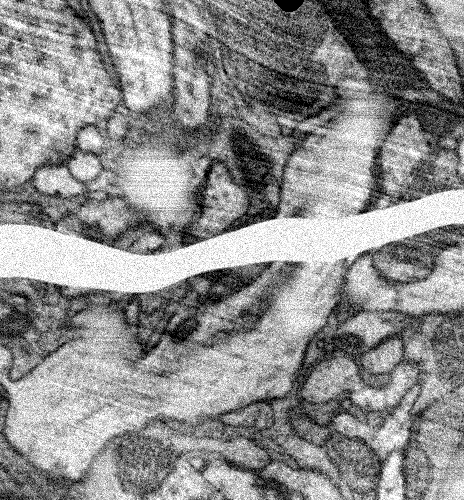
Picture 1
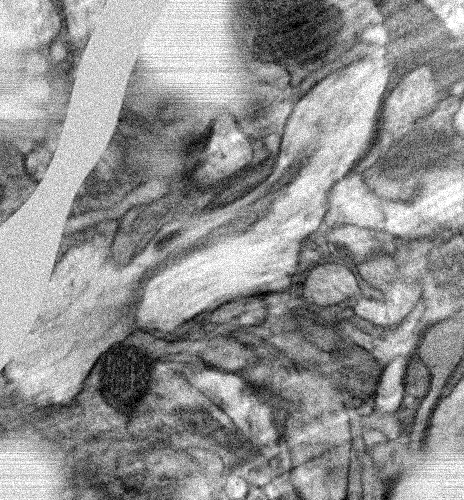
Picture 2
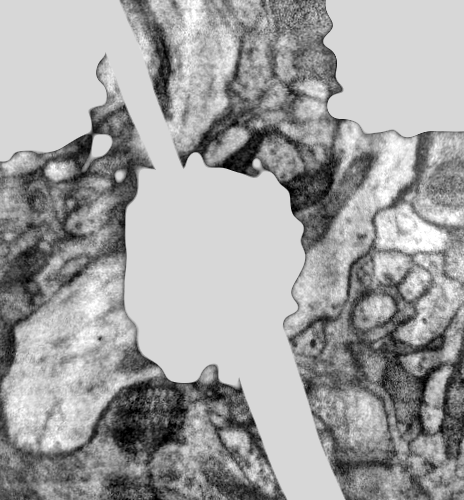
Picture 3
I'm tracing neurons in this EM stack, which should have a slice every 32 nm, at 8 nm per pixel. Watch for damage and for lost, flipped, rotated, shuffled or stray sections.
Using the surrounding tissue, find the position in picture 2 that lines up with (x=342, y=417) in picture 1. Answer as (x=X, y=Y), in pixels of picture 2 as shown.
(x=345, y=325)

